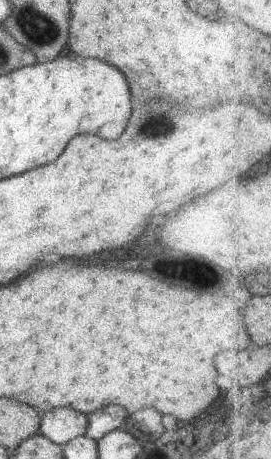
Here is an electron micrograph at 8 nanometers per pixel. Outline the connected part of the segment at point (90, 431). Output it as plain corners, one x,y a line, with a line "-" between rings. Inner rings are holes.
102,406
86,415
85,435
96,442
104,434
122,428
127,415
128,412
121,406

